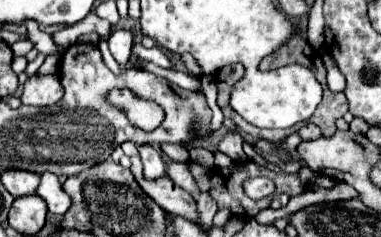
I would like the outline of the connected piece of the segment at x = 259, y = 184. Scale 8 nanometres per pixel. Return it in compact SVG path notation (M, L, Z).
M250 178L244 184L244 190L252 200L262 200L274 194L274 182L270 178Z

